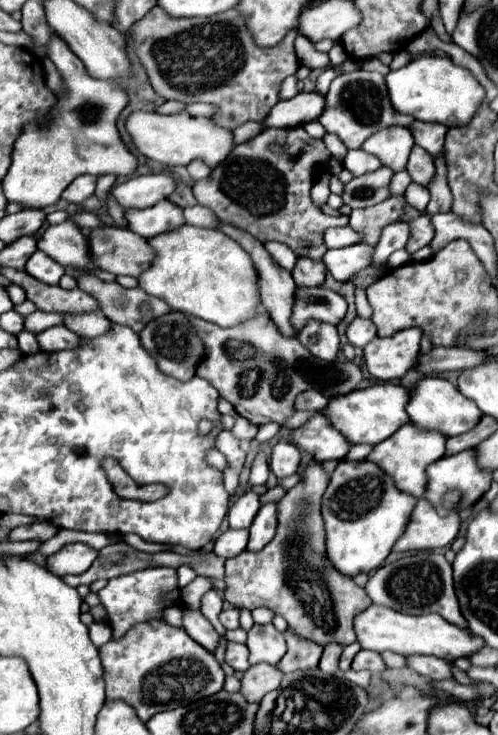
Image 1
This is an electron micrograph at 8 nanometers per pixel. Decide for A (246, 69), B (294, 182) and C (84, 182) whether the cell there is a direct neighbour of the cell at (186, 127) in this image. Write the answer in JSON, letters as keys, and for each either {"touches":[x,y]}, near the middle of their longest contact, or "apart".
{"A":{"touches":[218,125]},"B":{"touches":[223,159]},"C":"apart"}

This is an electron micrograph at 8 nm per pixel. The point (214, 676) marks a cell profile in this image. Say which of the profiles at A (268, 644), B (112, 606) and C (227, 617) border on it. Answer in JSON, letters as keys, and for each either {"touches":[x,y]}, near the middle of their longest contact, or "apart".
{"A":"apart","B":{"touches":[134,625]},"C":"apart"}

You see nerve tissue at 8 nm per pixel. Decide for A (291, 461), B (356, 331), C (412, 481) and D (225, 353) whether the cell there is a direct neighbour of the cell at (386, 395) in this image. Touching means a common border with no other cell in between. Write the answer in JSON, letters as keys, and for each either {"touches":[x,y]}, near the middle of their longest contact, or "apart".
{"A":"apart","B":"apart","C":{"touches":[391,434]},"D":{"touches":[342,395]}}

